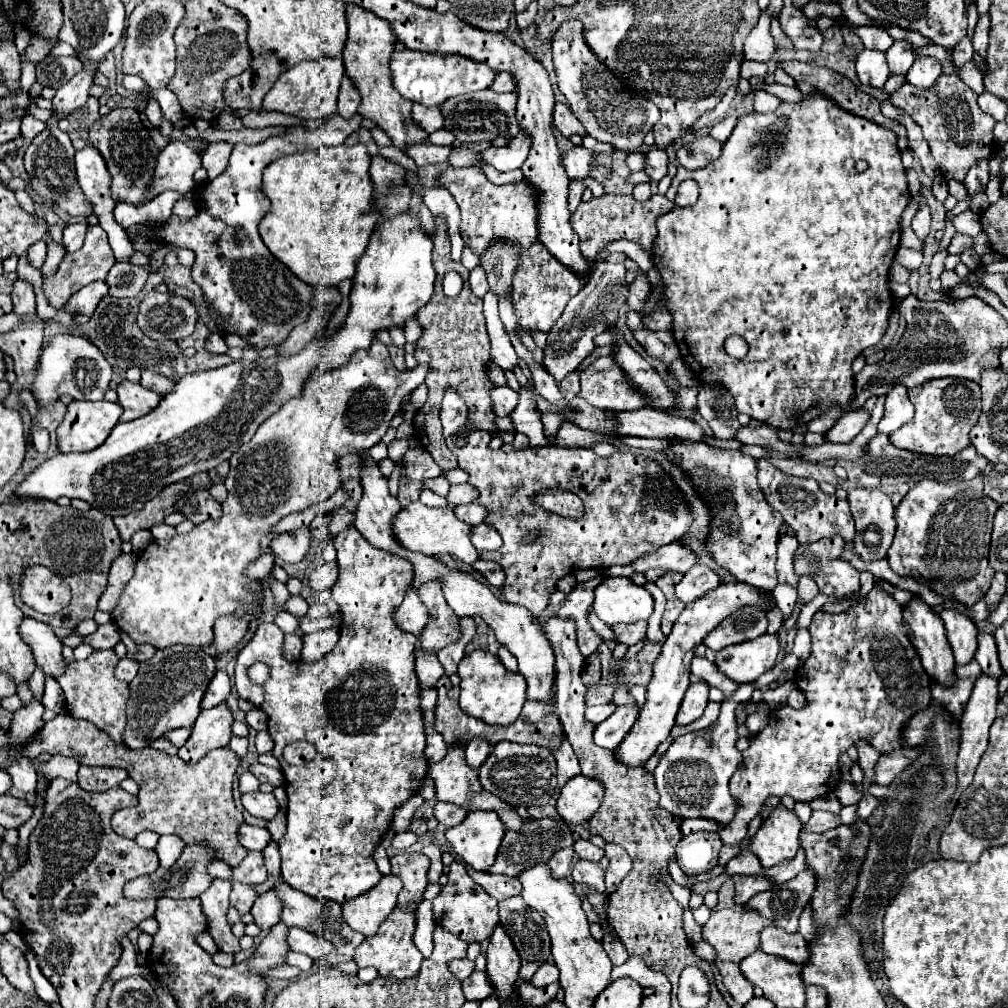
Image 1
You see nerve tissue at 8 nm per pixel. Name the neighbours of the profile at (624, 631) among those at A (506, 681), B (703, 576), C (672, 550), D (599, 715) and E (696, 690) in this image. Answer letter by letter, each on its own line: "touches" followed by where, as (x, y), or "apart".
A: apart
B: apart
C: apart
D: apart
E: apart

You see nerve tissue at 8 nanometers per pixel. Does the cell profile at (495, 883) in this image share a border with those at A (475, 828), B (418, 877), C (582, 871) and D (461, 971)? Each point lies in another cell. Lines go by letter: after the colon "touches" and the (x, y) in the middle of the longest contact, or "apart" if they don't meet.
A: touches (477, 869)
B: apart
C: apart
D: apart

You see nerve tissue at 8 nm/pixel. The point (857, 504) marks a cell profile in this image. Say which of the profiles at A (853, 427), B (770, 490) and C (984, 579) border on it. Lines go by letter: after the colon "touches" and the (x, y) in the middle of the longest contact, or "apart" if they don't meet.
A: apart
B: touches (852, 517)
C: touches (894, 532)

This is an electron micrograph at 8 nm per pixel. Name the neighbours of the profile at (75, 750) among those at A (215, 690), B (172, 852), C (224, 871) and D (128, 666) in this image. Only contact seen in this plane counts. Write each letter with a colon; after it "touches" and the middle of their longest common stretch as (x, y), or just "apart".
A: apart
B: touches (175, 836)
C: touches (225, 862)
D: apart

